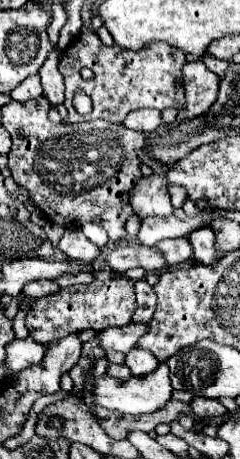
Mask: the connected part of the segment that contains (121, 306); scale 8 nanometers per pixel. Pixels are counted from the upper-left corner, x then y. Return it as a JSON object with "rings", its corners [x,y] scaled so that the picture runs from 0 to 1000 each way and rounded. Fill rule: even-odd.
{"rings":[[[408,588],[392,593],[392,601],[400,610],[383,619],[250,627],[233,641],[142,658],[133,680],[108,688],[108,710],[150,745],[192,749],[267,736],[292,723],[342,723],[358,715],[433,719],[458,710],[525,710],[550,702],[550,684],[567,675],[558,614],[458,588]]]}

